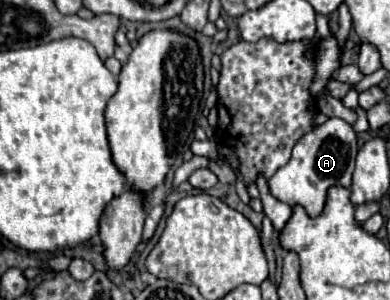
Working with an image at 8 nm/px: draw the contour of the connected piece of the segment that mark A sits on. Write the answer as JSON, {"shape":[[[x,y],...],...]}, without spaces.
{"shape":[[[331,118],[325,124],[317,126],[315,130],[307,132],[293,148],[291,160],[281,166],[273,178],[269,178],[269,190],[271,194],[289,204],[289,206],[303,206],[311,218],[317,218],[323,214],[323,206],[327,202],[327,190],[331,186],[351,186],[351,174],[355,168],[355,156],[357,156],[357,136],[345,120]]]}

